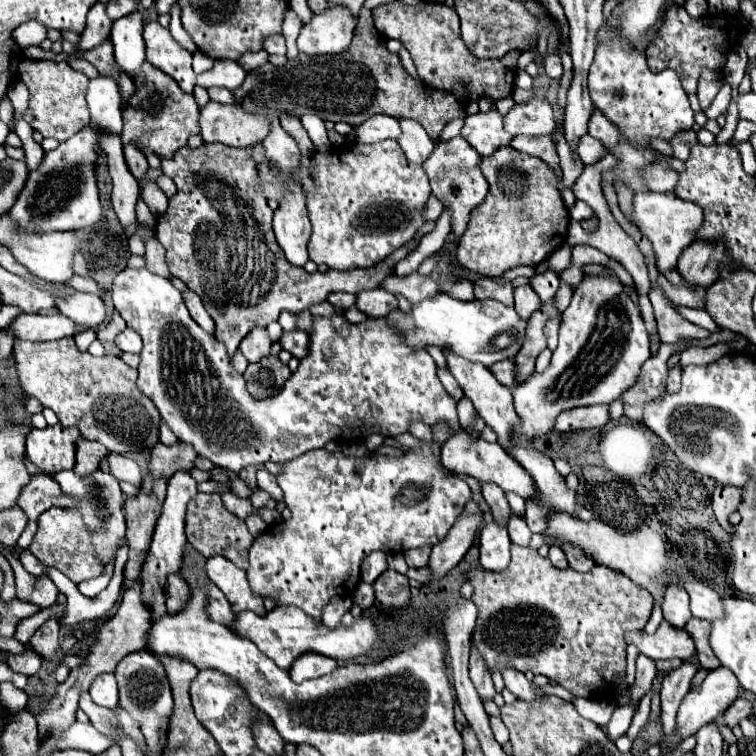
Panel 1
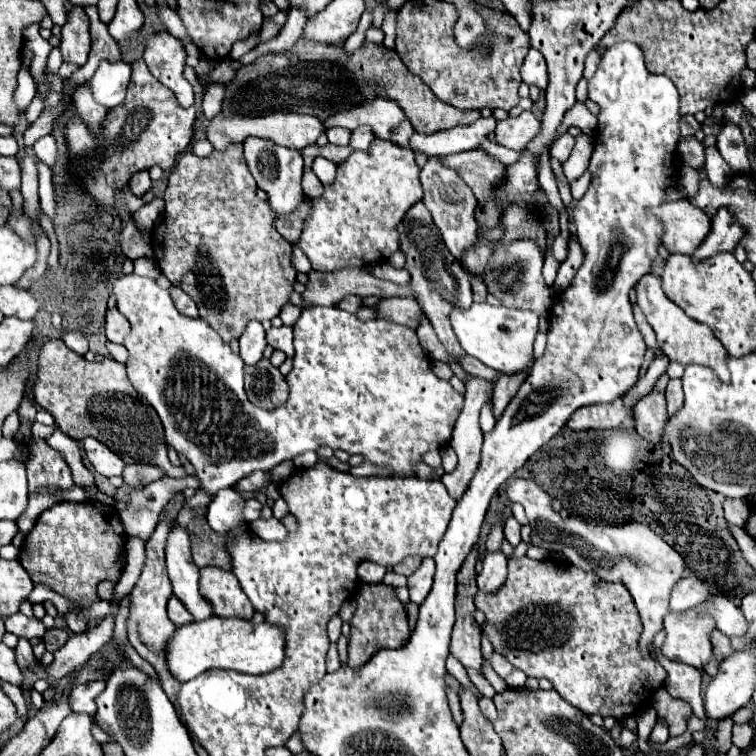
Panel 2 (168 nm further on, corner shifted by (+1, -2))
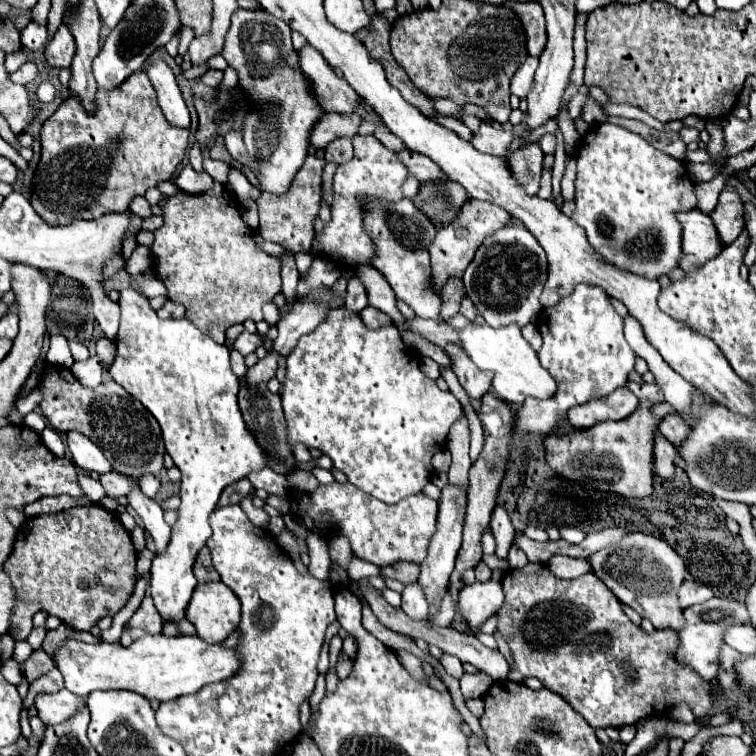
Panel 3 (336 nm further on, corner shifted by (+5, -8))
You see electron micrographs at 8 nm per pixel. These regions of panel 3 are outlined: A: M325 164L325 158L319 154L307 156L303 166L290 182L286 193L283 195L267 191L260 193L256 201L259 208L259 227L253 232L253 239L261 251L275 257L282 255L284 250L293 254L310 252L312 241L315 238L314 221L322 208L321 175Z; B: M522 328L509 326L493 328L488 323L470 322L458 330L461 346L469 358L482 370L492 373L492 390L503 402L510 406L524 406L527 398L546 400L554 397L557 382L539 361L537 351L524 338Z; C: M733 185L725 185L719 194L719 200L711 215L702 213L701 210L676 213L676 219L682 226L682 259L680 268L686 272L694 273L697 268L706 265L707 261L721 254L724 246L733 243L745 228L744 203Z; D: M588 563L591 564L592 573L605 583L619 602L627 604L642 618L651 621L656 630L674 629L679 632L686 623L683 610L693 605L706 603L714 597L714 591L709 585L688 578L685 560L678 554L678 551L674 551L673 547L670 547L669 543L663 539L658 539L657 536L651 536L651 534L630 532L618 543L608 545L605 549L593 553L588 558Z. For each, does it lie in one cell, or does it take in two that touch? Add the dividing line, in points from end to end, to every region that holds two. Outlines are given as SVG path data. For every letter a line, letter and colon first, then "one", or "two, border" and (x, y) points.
A: two, border (257, 231), (264, 239), (275, 242), (284, 249)
B: one
C: two, border (711, 215), (711, 220), (720, 241), (724, 245)
D: two, border (688, 578), (680, 585), (677, 591), (678, 603), (683, 609)

